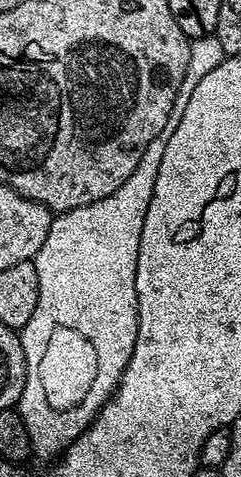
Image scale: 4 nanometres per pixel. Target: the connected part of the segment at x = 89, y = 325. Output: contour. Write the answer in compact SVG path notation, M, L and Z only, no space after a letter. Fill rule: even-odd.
M213 35L196 37L191 41L189 67L185 71L185 79L181 79L181 87L177 87L177 99L173 103L169 123L165 123L161 135L157 135L157 139L145 147L145 155L141 155L141 163L137 163L133 175L129 175L129 179L125 179L125 183L121 183L113 195L95 201L92 205L58 214L51 222L45 243L33 258L39 294L37 307L33 307L29 321L19 333L27 376L23 378L17 412L36 454L51 458L62 454L91 424L91 420L99 414L103 404L119 386L121 375L133 355L133 343L137 343L137 251L141 243L141 227L145 223L145 211L149 207L149 199L153 199L157 170L161 168L161 155L165 155L165 143L169 135L173 135L177 123L181 123L181 115L185 115L185 103L189 103L189 95L193 95L193 87L197 87L197 83L201 83L201 79L205 79L213 67L221 67L224 56L221 42Z

